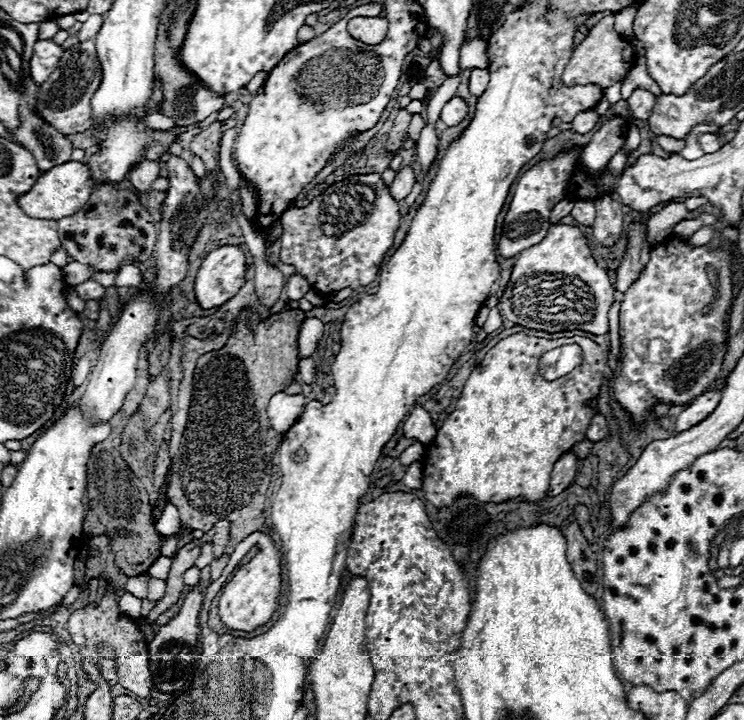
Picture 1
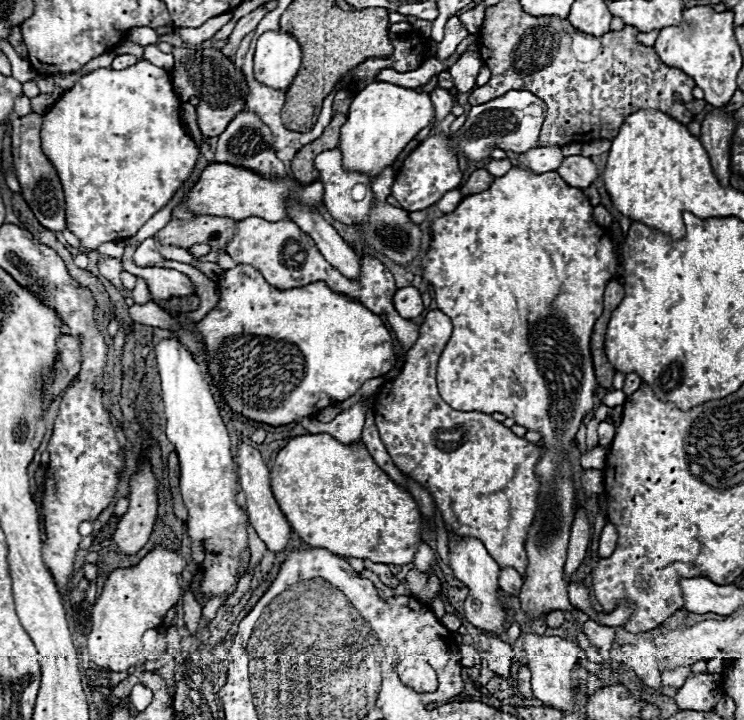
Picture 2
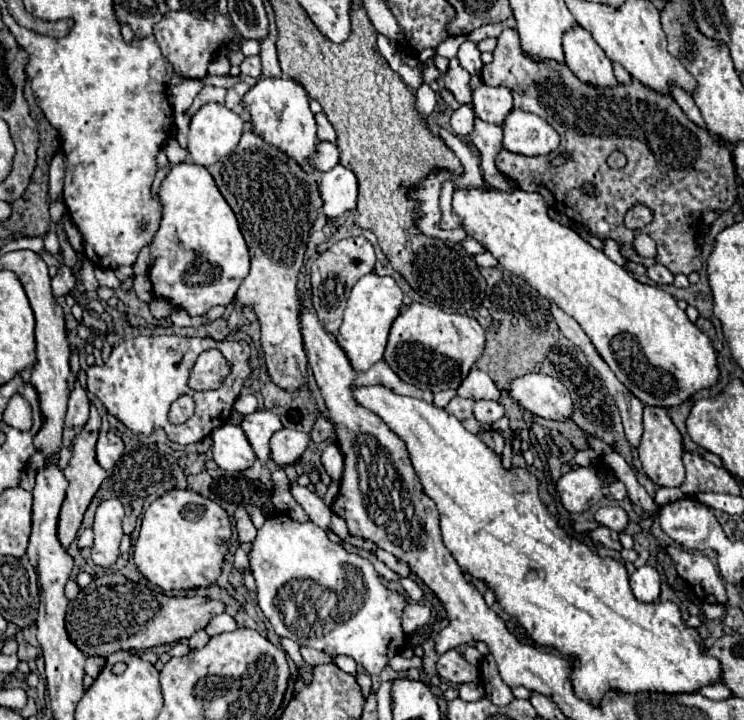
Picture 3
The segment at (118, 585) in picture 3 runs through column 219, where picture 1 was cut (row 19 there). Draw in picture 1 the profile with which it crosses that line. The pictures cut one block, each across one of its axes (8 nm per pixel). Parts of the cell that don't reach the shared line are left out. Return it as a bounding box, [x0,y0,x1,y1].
[562,16,636,88]

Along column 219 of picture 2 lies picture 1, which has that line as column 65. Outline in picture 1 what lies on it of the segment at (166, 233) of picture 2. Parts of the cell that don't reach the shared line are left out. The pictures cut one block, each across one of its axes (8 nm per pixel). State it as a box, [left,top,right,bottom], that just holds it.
[58,186,156,272]

